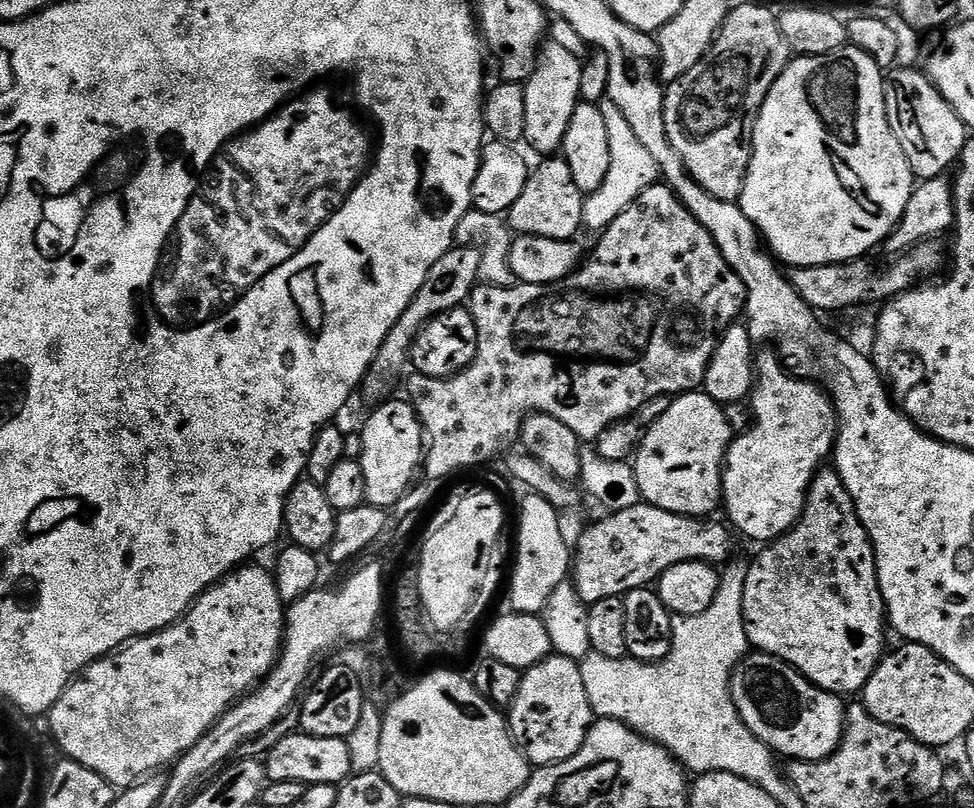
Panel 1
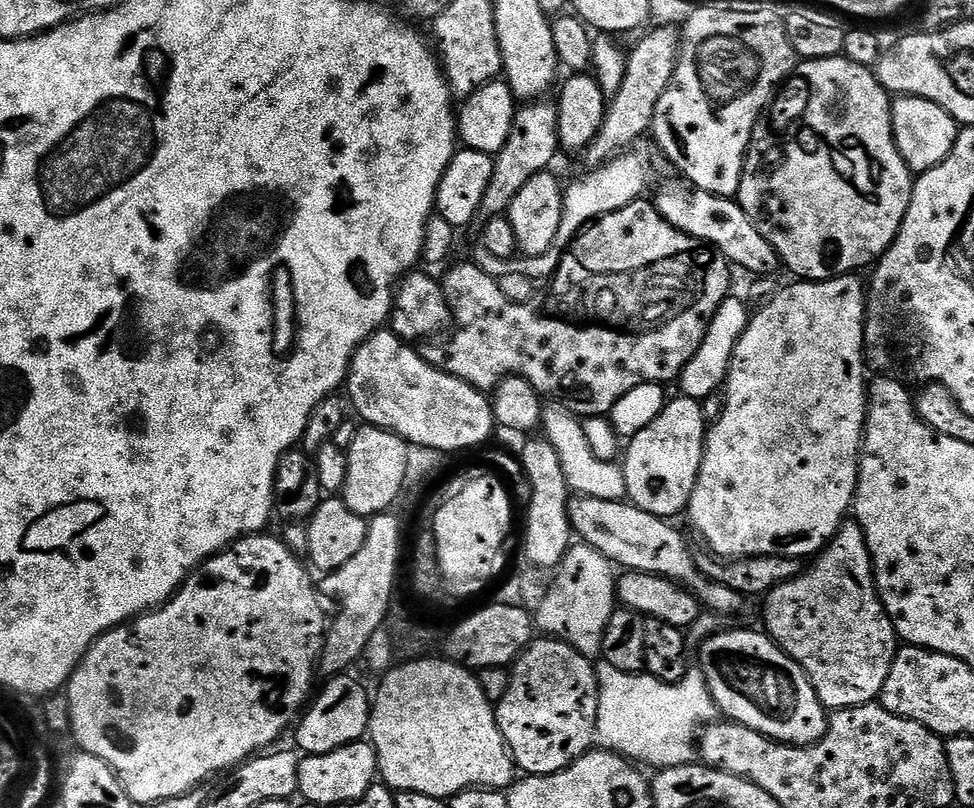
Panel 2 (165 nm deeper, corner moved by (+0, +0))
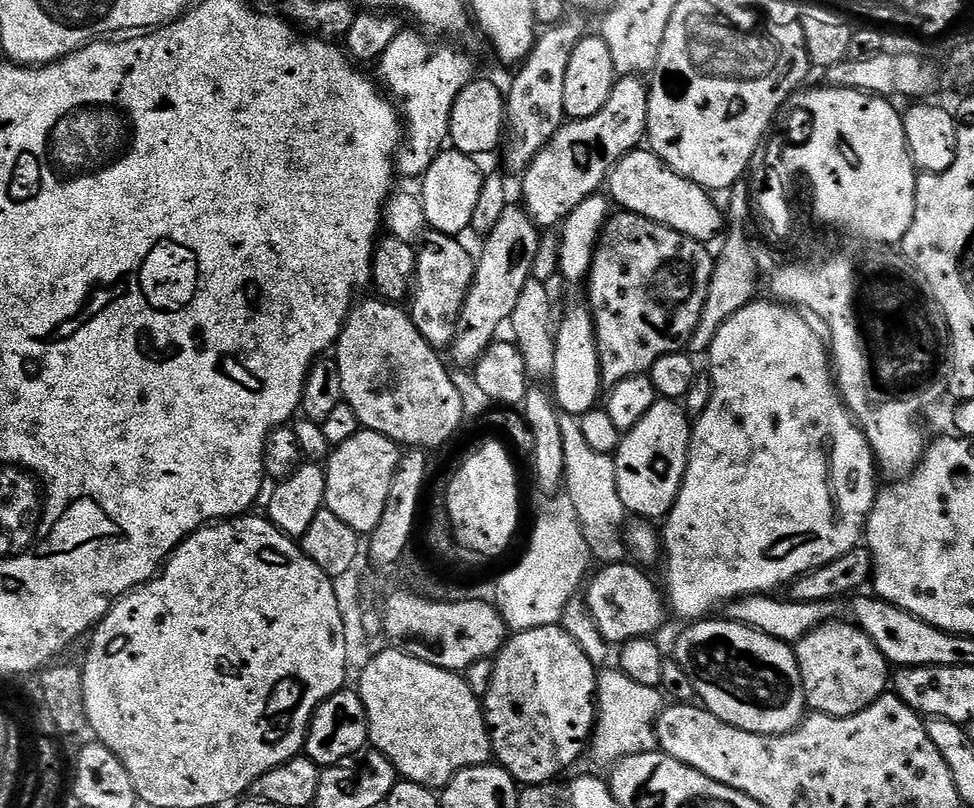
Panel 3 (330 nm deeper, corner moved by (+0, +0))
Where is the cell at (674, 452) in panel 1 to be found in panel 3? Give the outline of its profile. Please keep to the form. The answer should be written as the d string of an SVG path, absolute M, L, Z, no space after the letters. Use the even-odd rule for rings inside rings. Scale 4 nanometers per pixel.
M665 398L657 399L645 416L619 437L614 451L618 494L633 517L667 517L684 477L691 441L692 424L688 413L675 399Z

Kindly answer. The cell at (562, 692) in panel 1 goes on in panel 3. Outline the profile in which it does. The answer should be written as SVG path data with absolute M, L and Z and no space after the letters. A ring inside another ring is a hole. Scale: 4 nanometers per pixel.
M551 624L550 626L542 626L534 630L517 632L509 635L508 639L505 640L503 648L501 648L494 657L490 690L482 698L482 707L484 709L484 719L492 737L492 751L494 753L495 763L499 765L499 767L506 769L506 771L516 779L517 785L531 786L533 784L546 784L555 781L557 777L559 777L556 776L559 772L566 771L583 752L585 755L586 745L589 743L590 737L595 729L598 715L598 701L596 698L597 679L598 668L591 664L589 658L586 658L582 645L580 645L565 628L561 627L560 624Z

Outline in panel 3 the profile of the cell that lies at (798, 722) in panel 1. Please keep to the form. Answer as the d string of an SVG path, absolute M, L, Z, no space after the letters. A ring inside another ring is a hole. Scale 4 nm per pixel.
M721 618L689 623L676 640L674 658L686 670L699 703L722 722L763 736L792 732L806 715L800 667L791 644Z

